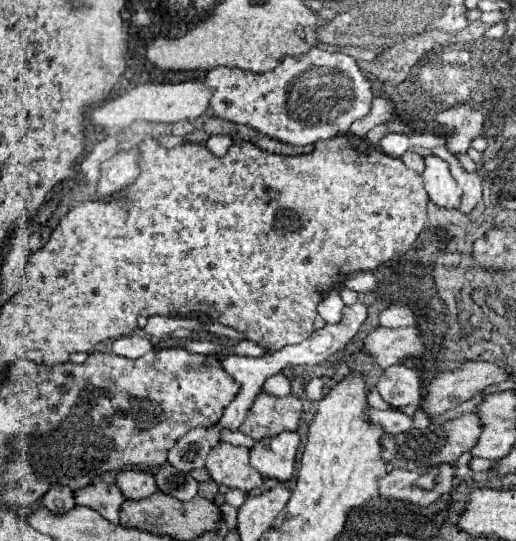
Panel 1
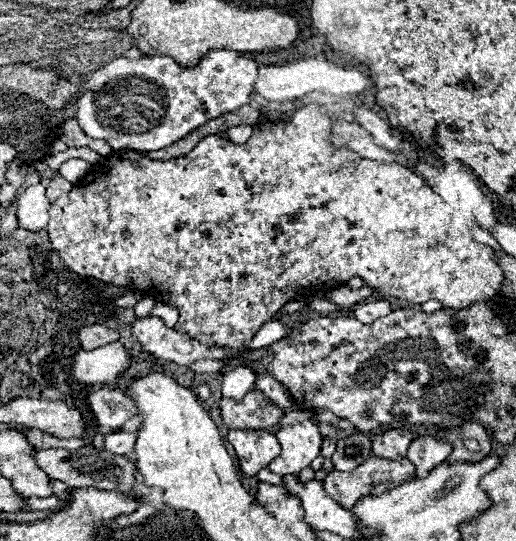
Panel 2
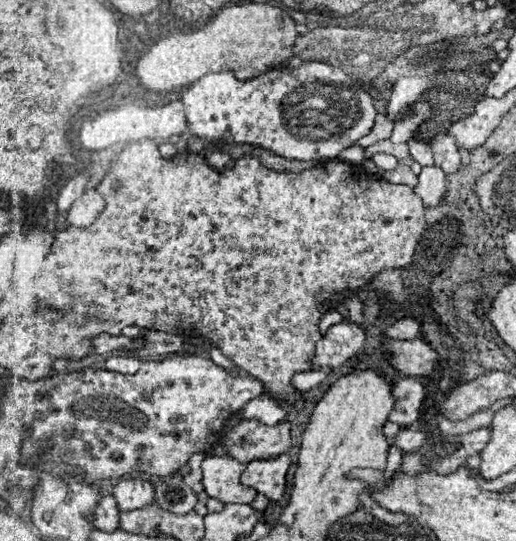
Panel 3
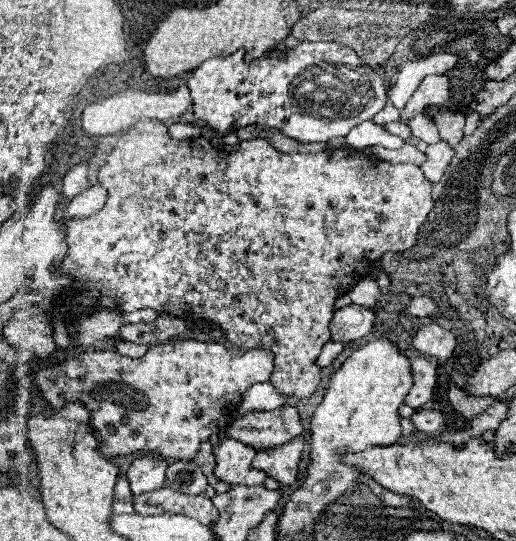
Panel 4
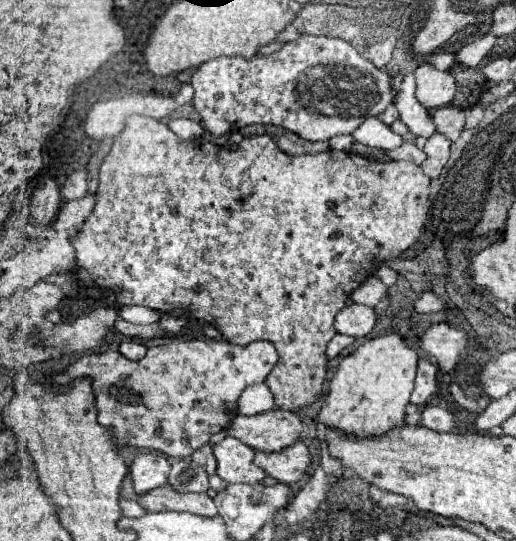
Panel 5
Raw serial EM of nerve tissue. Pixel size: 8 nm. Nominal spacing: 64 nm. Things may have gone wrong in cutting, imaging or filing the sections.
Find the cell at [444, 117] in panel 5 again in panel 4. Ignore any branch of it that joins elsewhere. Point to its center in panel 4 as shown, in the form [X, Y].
[450, 123]

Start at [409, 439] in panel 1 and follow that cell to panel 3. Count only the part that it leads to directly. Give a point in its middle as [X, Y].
[446, 455]

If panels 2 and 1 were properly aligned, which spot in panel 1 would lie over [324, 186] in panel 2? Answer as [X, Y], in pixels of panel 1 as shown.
[150, 215]

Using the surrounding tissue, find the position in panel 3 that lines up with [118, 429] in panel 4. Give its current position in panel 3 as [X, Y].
[110, 445]

